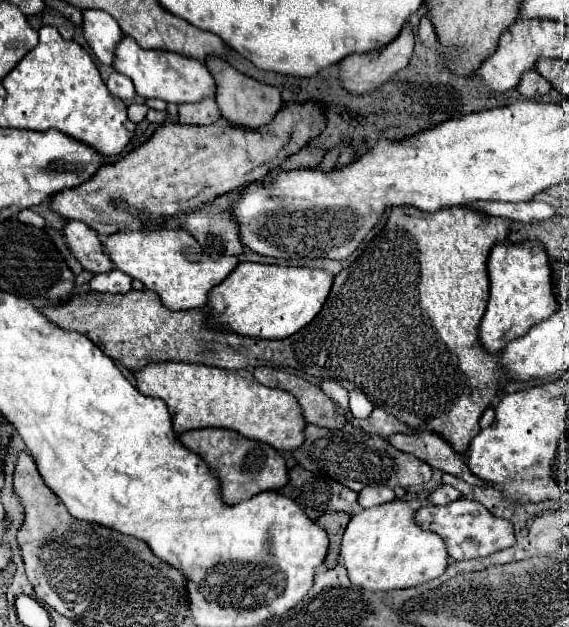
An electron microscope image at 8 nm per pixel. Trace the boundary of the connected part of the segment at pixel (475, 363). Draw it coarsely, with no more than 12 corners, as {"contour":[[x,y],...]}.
{"contour":[[392,208],[284,340],[156,292],[40,312],[150,362],[332,378],[466,452],[510,220]]}

